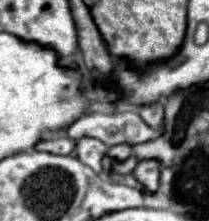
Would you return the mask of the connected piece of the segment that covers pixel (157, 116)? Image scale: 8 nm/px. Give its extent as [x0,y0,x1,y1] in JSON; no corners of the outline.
[139,104,163,128]

